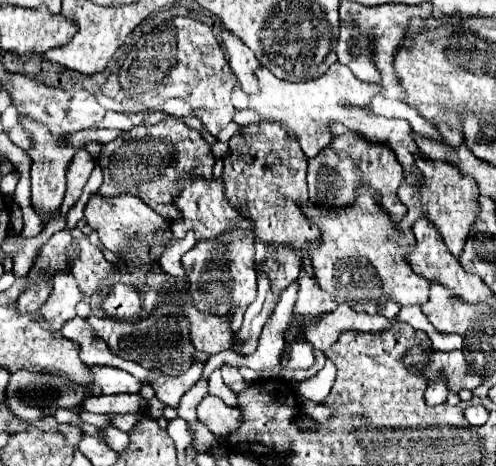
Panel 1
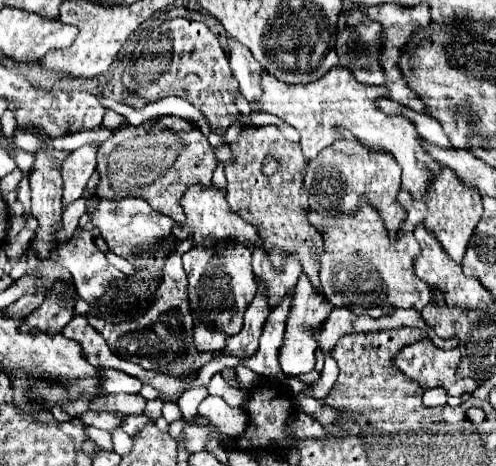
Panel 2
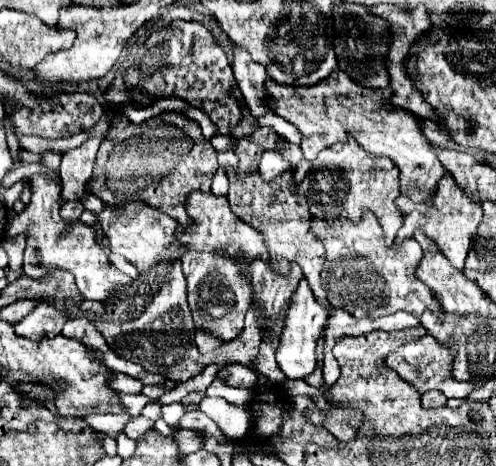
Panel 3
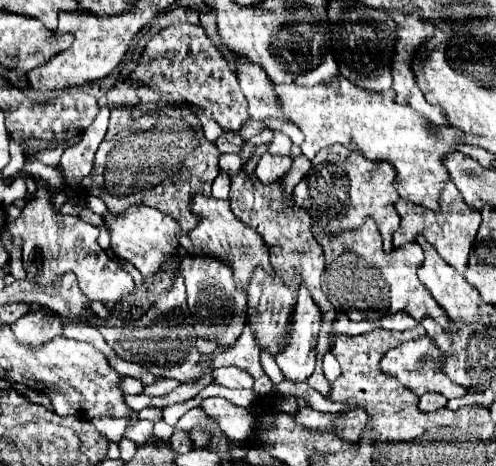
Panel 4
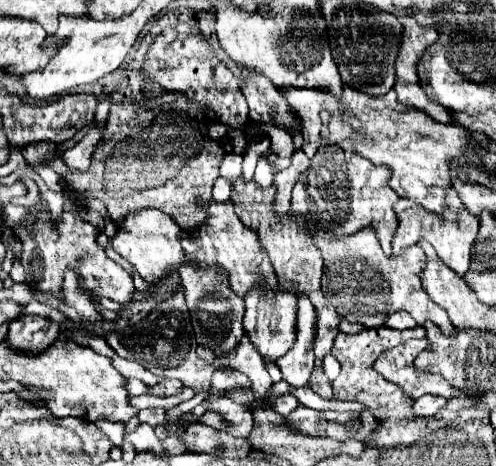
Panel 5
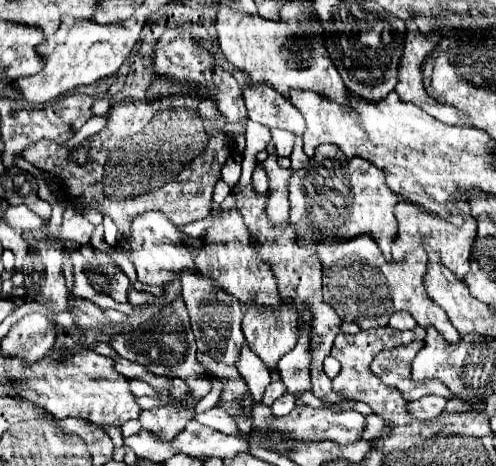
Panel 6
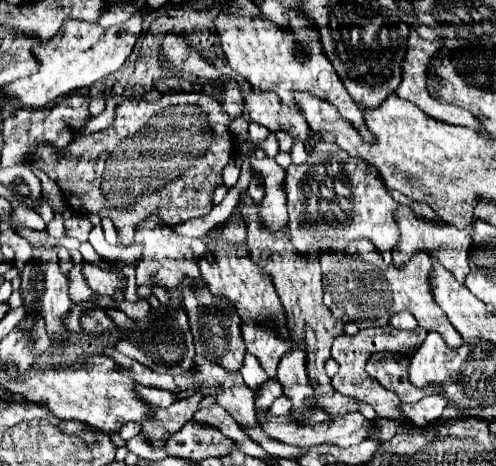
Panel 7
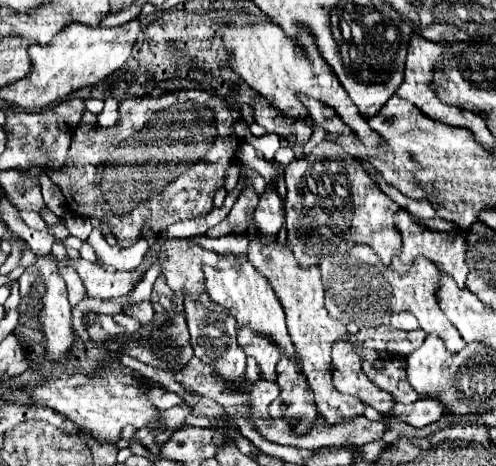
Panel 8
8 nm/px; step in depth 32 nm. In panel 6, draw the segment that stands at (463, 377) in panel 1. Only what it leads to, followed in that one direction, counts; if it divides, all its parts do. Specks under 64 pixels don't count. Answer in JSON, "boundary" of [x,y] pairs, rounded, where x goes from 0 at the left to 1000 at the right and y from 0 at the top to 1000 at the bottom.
{"boundary":[[[827,734],[819,742],[802,742],[790,751],[774,751],[750,777],[750,798],[758,798],[778,824],[798,828],[823,863],[835,863],[859,845],[879,845],[895,854],[911,854],[911,841],[891,815],[851,815],[839,820],[831,811],[831,773],[839,755],[855,742],[855,734]]]}

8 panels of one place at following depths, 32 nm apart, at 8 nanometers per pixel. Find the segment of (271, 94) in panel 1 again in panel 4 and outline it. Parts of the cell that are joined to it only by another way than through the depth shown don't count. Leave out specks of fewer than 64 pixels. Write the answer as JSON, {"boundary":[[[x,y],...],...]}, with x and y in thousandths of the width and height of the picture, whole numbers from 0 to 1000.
{"boundary":[[[690,163],[681,185],[641,180],[629,189],[601,189],[589,180],[552,180],[552,197],[573,249],[581,249],[581,258],[613,283],[613,305],[605,318],[621,343],[629,343],[657,313],[698,313],[718,305],[738,339],[782,343],[798,361],[798,408],[810,425],[871,451],[879,446],[891,399],[903,386],[903,365],[891,352],[891,335],[915,326],[927,279],[907,270],[871,270],[867,258],[827,227],[798,223],[794,210],[786,210],[794,193],[742,197]]]}

